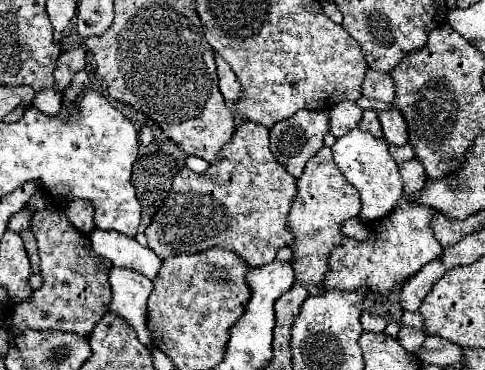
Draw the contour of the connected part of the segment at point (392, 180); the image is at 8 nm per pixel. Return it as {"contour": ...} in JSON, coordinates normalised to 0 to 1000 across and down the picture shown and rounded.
{"contour":[[[728,349],[715,365],[699,370],[695,386],[682,397],[687,424],[691,424],[691,446],[699,451],[699,462],[711,473],[711,484],[740,516],[744,527],[744,597],[765,597],[765,592],[781,592],[790,581],[798,581],[823,527],[827,527],[827,473],[819,457],[819,441],[810,435],[810,424],[798,408],[798,381],[794,376],[773,376],[769,365]]]}

